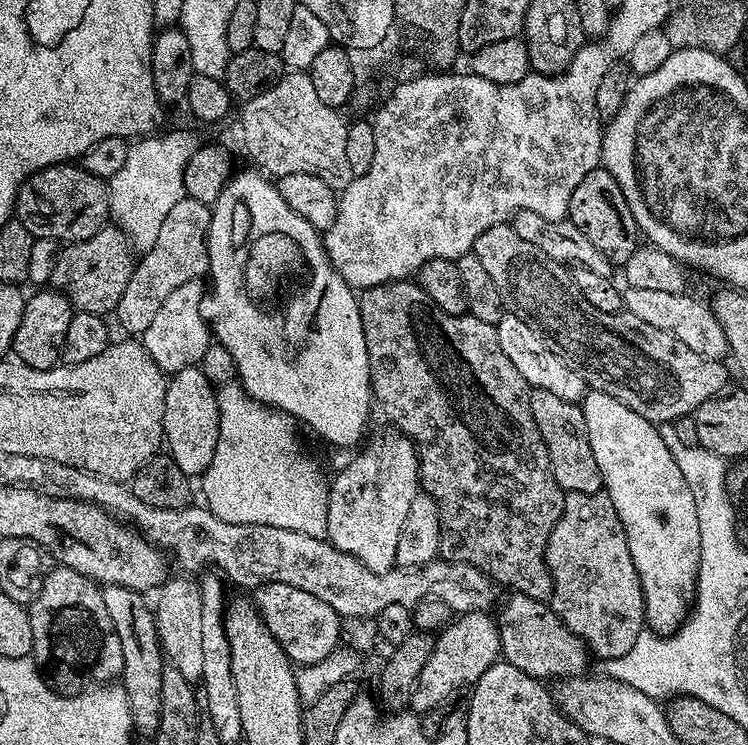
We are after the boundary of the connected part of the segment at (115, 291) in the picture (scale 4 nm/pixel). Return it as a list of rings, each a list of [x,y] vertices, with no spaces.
[[[109,222],[102,230],[98,230],[98,234],[90,234],[90,238],[85,240],[65,243],[59,249],[50,284],[55,291],[62,293],[71,302],[75,311],[107,317],[115,313],[118,302],[126,290],[126,282],[130,282],[132,277],[133,267],[134,249],[128,240],[128,235],[115,223]]]

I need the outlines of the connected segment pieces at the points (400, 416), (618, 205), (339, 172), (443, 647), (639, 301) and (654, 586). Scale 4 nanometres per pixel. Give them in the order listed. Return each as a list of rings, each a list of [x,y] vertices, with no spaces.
[[[411,279],[391,280],[389,284],[370,286],[359,293],[358,299],[362,334],[366,334],[366,354],[370,362],[372,395],[379,411],[380,408],[384,411],[384,416],[388,419],[387,423],[404,436],[409,436],[412,445],[416,447],[420,459],[421,489],[436,503],[440,515],[440,556],[450,563],[466,563],[480,568],[497,585],[505,584],[512,592],[521,592],[535,600],[551,601],[552,579],[544,555],[550,534],[558,518],[562,518],[566,494],[558,486],[558,482],[554,482],[554,470],[550,470],[550,454],[546,454],[546,442],[542,442],[542,434],[538,434],[538,422],[534,422],[534,414],[530,414],[530,389],[526,378],[522,378],[514,362],[510,362],[510,358],[502,354],[502,346],[498,346],[495,324],[478,322],[478,318],[467,314],[455,316],[444,313],[429,300],[420,285]]]
[[[602,166],[590,170],[590,174],[578,182],[574,194],[570,194],[567,219],[582,230],[614,266],[624,265],[638,247],[638,229],[630,206],[626,206],[626,198],[622,198],[622,186],[618,186]]]
[[[285,71],[284,76],[266,94],[258,94],[258,98],[247,101],[243,105],[244,113],[240,116],[240,124],[244,127],[244,144],[252,155],[257,169],[263,170],[269,177],[279,178],[286,174],[318,174],[322,182],[331,188],[343,190],[352,181],[349,160],[346,159],[346,136],[349,121],[340,117],[337,109],[326,106],[314,91],[314,82],[308,72]]]
[[[487,611],[457,615],[435,637],[430,658],[426,666],[422,666],[422,674],[418,678],[416,689],[412,691],[411,711],[425,714],[441,707],[447,696],[454,695],[459,688],[467,689],[476,684],[478,678],[482,678],[482,674],[486,674],[486,670],[490,670],[490,666],[499,659],[500,628],[495,619]]]
[[[625,287],[623,311],[634,314],[634,318],[642,318],[649,326],[678,338],[678,342],[690,346],[694,354],[702,354],[707,360],[723,361],[729,355],[726,334],[722,334],[718,318],[714,318],[711,307],[704,304],[696,296],[688,296],[687,291],[678,294],[669,294],[663,290],[638,290]]]
[[[595,390],[585,391],[582,401],[586,430],[590,434],[590,450],[594,450],[594,459],[598,462],[598,470],[604,479],[603,491],[608,493],[610,502],[614,502],[614,510],[618,510],[618,518],[626,530],[626,542],[630,546],[630,558],[634,558],[634,570],[638,570],[638,578],[642,582],[644,595],[644,619],[647,627],[653,632],[671,634],[688,619],[688,613],[696,599],[696,579],[700,565],[700,535],[698,534],[698,510],[694,506],[694,494],[690,494],[690,486],[686,486],[686,478],[682,478],[682,470],[678,470],[678,462],[670,454],[666,442],[662,442],[660,430],[651,420],[642,418],[642,414],[634,414],[630,406],[622,406],[618,398],[610,398],[610,394]]]

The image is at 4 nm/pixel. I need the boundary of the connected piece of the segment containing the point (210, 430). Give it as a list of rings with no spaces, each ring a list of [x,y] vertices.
[[[199,366],[171,373],[166,386],[164,407],[164,438],[167,455],[178,462],[178,470],[190,478],[200,478],[214,459],[214,446],[218,446],[220,411],[216,401],[217,389],[202,374]]]

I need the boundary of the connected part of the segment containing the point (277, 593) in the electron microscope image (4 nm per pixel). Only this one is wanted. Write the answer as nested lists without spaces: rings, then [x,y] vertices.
[[[284,582],[262,584],[254,592],[254,603],[260,611],[262,622],[270,634],[282,646],[293,665],[303,666],[322,661],[341,643],[340,617],[333,608],[326,606],[322,598],[314,598],[314,594],[306,594],[306,590],[298,590],[298,586],[286,586]]]

